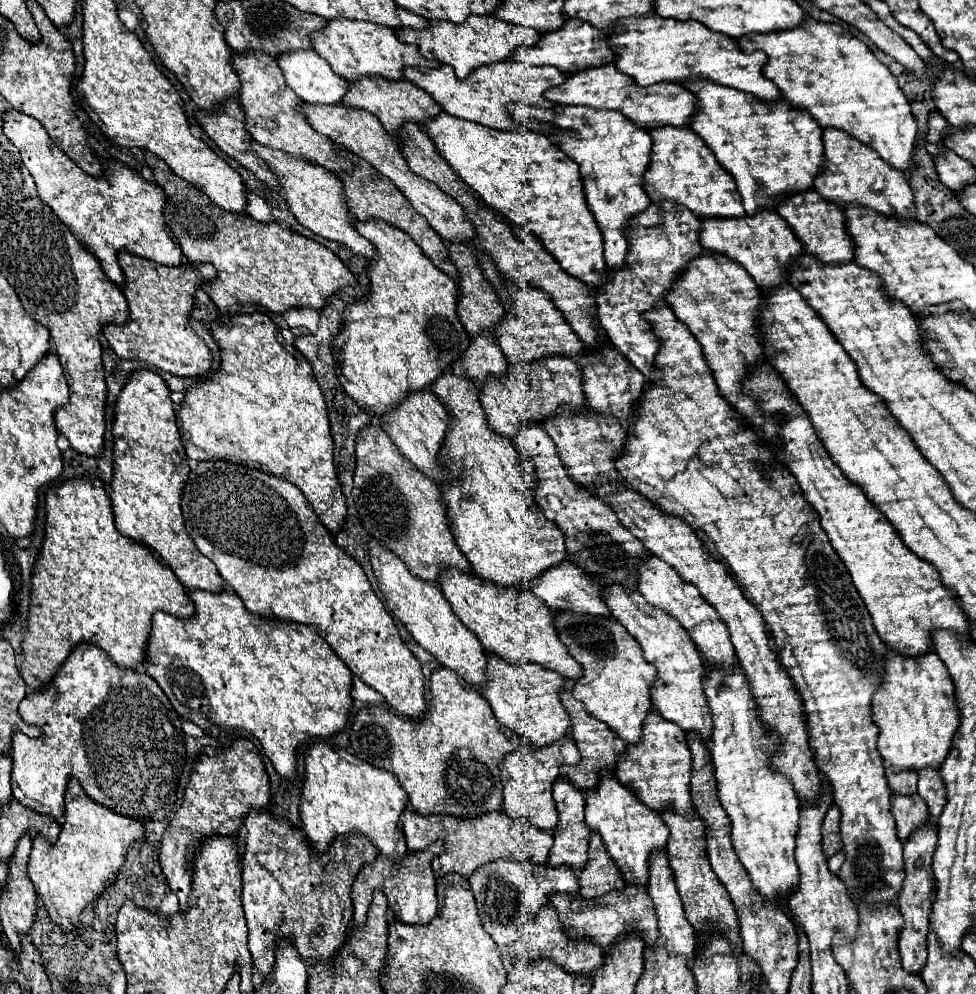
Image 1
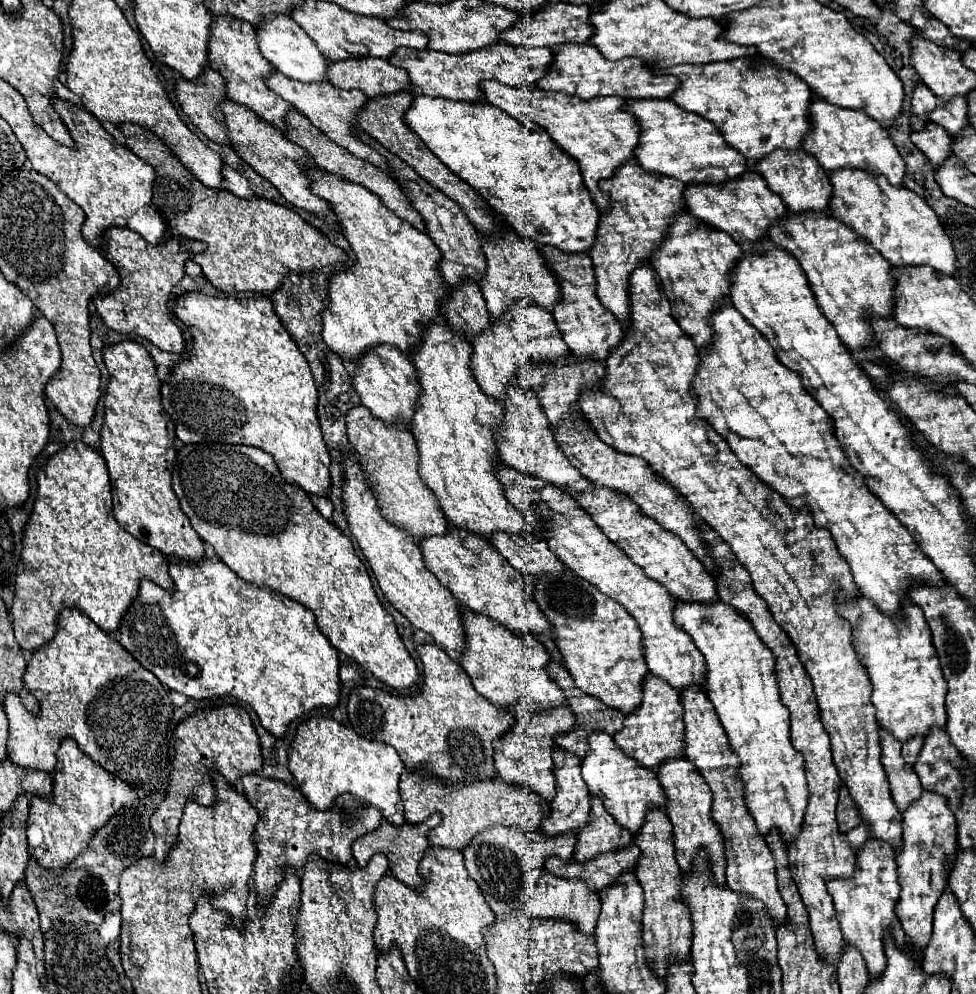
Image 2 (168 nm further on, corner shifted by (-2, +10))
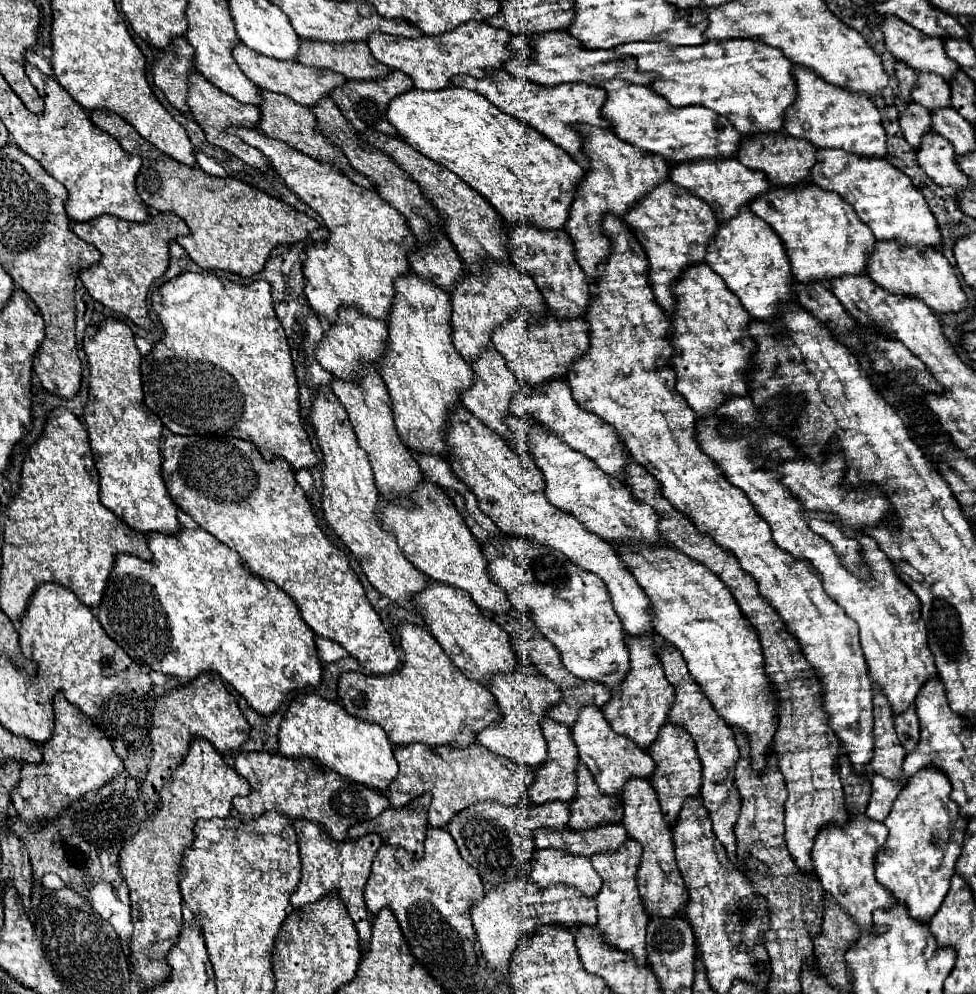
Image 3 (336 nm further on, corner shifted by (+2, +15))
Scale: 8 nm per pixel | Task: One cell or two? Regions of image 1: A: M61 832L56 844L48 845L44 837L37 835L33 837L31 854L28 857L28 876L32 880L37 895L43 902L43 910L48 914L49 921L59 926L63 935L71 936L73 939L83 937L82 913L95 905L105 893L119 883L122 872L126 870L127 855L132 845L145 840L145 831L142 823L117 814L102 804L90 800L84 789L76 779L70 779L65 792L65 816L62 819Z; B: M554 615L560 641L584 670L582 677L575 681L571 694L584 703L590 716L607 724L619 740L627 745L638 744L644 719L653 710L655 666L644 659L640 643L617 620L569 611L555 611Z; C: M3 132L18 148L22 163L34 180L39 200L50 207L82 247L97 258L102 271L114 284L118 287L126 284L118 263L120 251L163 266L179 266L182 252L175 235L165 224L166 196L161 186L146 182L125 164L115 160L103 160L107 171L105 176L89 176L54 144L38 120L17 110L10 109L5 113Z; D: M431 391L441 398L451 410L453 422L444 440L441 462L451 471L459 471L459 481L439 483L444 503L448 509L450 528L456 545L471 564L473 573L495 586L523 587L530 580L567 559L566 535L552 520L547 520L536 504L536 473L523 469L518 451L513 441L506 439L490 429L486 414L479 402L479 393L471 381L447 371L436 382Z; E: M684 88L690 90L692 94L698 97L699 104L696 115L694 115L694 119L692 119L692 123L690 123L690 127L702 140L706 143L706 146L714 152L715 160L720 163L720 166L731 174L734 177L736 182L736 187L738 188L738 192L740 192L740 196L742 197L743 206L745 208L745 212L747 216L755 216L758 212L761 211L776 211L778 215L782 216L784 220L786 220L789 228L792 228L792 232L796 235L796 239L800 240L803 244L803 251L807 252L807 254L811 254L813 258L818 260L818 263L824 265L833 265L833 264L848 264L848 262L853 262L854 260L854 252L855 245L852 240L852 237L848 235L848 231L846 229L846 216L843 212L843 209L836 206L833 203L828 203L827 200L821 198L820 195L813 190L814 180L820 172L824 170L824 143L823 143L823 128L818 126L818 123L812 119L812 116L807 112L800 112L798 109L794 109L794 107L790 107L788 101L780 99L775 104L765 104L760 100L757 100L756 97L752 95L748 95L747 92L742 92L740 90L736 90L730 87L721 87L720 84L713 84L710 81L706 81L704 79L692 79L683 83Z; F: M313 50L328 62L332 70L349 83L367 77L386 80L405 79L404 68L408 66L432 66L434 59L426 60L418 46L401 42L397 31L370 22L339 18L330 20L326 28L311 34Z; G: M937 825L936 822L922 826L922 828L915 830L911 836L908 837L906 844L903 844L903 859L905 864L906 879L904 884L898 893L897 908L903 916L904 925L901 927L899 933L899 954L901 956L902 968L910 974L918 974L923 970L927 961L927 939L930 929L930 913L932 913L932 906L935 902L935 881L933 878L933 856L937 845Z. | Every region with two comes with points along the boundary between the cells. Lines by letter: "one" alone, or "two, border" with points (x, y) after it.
A: one
B: one
C: one
D: one
E: two, border (812, 189), (790, 195), (775, 208), (776, 210)
F: one
G: one

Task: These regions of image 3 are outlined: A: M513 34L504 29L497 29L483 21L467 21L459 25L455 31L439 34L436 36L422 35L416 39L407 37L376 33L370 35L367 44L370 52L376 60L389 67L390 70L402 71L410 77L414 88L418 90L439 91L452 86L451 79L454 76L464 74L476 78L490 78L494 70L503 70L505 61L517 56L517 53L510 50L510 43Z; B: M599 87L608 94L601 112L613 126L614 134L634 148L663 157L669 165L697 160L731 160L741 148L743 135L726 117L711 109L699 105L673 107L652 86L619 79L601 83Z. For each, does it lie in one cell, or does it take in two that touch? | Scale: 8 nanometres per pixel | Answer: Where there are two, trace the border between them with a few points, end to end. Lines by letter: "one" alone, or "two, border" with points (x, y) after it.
A: one
B: one

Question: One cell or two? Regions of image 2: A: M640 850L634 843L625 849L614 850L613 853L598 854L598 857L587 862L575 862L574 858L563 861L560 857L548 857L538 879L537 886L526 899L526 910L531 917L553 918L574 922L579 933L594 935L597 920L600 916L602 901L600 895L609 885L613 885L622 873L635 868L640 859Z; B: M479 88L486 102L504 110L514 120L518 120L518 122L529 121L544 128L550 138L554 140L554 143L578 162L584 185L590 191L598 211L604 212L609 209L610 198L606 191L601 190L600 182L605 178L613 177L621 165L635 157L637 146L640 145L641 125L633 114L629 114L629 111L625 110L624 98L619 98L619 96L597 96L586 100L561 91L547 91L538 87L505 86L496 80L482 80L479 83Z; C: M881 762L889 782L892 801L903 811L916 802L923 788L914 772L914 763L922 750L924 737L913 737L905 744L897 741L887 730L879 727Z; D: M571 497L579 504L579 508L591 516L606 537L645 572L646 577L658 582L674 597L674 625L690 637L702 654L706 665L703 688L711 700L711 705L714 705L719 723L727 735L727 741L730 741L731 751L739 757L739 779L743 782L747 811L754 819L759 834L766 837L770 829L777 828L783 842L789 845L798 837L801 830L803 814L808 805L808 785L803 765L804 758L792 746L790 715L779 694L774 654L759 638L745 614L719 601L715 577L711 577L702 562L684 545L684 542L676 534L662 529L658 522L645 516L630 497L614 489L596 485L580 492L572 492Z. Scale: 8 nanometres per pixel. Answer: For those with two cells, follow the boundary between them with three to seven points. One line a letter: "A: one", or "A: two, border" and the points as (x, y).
A: two, border (543, 869), (545, 868), (551, 873), (562, 877), (577, 877), (598, 893)
B: one
C: two, border (904, 744), (900, 749), (900, 754), (909, 765), (913, 766)
D: two, border (674, 597), (690, 601), (718, 601)

